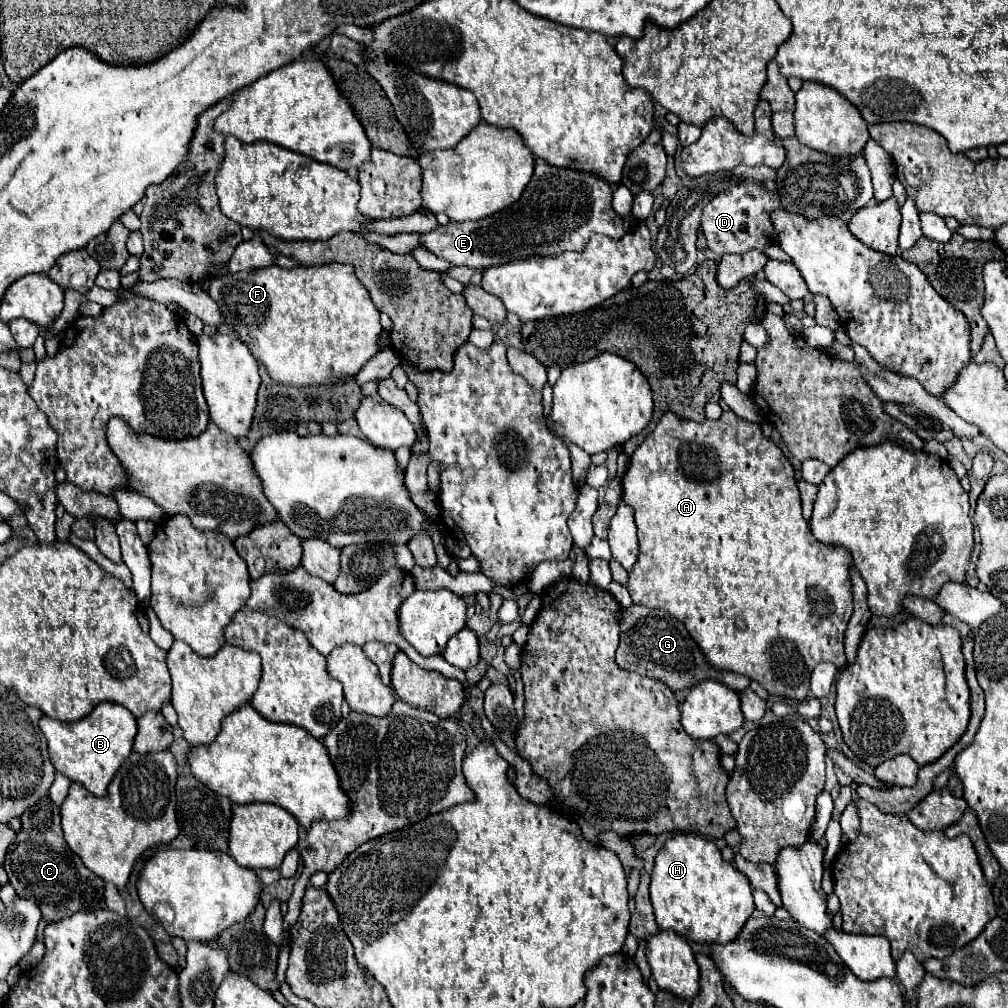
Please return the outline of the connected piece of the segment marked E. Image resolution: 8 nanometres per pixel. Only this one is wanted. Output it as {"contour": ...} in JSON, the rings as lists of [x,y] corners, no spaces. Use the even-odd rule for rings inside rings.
{"contour":[[[538,159],[532,181],[516,203],[480,221],[450,221],[446,227],[438,225],[422,235],[422,245],[452,265],[486,269],[534,255],[580,251],[594,231],[612,239],[624,235],[622,217],[612,209],[612,187],[596,175],[552,167]]]}

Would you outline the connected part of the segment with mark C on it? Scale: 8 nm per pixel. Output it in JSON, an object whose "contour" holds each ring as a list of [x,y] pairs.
{"contour":[[[50,797],[26,809],[20,817],[22,829],[12,841],[12,849],[4,855],[4,871],[18,895],[32,897],[48,923],[70,917],[76,911],[104,909],[104,881],[96,877],[66,845],[60,827],[60,809]]]}

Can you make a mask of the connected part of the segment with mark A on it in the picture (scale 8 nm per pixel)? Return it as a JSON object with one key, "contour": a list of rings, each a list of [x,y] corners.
{"contour":[[[724,411],[718,421],[706,419],[704,423],[696,421],[680,421],[674,413],[664,413],[656,429],[644,439],[644,443],[630,457],[630,465],[622,477],[622,499],[634,509],[634,519],[638,525],[638,541],[640,555],[630,573],[628,591],[636,605],[666,609],[676,619],[680,619],[694,641],[700,645],[708,663],[718,669],[742,673],[754,681],[758,681],[770,695],[784,695],[798,701],[804,701],[810,691],[810,675],[812,669],[822,661],[832,661],[842,667],[846,663],[844,655],[844,631],[846,623],[852,615],[852,581],[850,567],[854,565],[852,555],[844,547],[830,547],[814,539],[806,519],[802,517],[800,493],[794,479],[794,469],[778,445],[764,437],[758,423],[750,423],[740,419],[732,411]]]}

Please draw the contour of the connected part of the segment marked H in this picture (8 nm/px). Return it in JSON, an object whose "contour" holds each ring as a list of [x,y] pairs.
{"contour":[[[676,833],[656,855],[650,897],[660,929],[672,929],[696,943],[734,941],[754,911],[750,881],[734,863],[722,859],[720,849],[702,835]]]}

